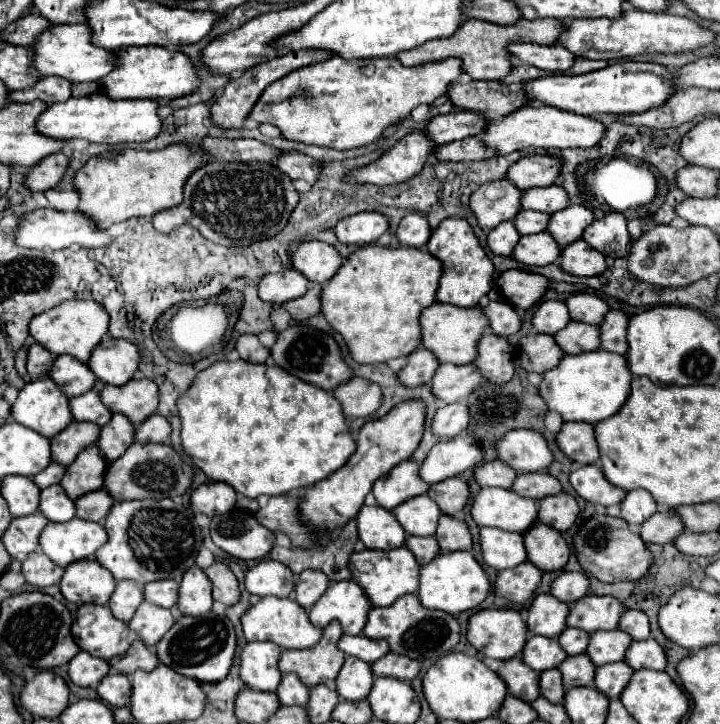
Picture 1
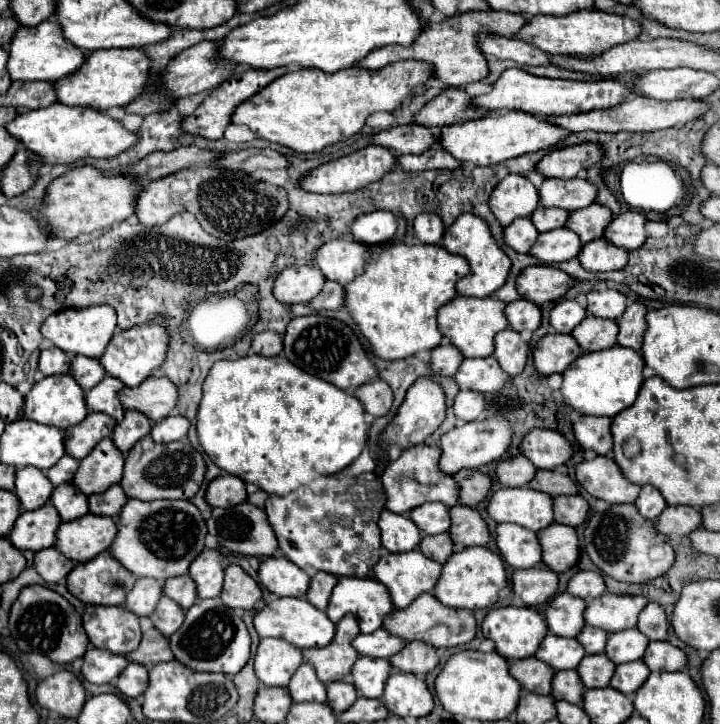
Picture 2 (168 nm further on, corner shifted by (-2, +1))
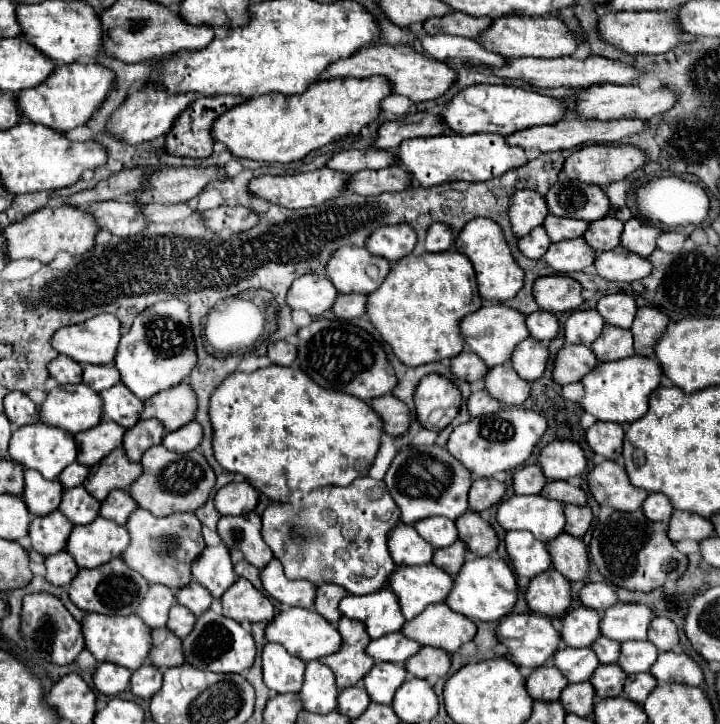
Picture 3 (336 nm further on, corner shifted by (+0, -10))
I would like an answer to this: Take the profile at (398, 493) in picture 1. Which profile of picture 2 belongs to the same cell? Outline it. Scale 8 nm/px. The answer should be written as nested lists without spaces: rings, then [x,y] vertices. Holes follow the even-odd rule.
[[[413,446],[401,452],[397,460],[391,460],[381,476],[385,492],[385,508],[397,514],[407,514],[409,510],[421,506],[423,502],[443,502],[447,506],[457,504],[455,480],[439,470],[441,450],[437,446]]]

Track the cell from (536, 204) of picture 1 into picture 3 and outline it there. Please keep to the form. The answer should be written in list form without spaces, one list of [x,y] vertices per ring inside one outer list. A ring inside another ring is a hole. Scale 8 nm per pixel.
[[[559,181],[545,195],[547,207],[557,217],[597,221],[609,213],[609,197],[599,185]]]

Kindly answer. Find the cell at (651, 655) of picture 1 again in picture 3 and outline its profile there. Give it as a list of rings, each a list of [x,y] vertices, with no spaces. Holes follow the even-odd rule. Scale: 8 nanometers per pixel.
[[[661,653],[655,667],[651,667],[651,675],[657,677],[659,683],[685,683],[685,685],[703,685],[703,669],[685,653]]]

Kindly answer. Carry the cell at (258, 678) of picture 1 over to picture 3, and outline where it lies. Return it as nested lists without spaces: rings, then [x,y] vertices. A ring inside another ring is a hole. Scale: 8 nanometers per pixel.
[[[267,643],[261,659],[265,685],[273,693],[297,693],[301,689],[305,661],[289,655],[279,643]]]

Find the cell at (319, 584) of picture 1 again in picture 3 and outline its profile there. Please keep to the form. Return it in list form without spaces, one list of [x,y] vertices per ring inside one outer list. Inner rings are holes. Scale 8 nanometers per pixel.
[[[323,583],[317,587],[317,599],[315,599],[315,609],[319,615],[323,615],[329,623],[337,623],[341,619],[339,611],[339,601],[347,595],[347,591],[339,585]]]

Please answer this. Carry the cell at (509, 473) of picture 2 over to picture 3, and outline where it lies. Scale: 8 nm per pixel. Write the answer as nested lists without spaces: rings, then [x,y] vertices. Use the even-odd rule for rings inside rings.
[[[525,465],[515,471],[513,475],[513,489],[517,495],[537,495],[545,487],[547,477],[543,475],[541,467],[535,465]]]

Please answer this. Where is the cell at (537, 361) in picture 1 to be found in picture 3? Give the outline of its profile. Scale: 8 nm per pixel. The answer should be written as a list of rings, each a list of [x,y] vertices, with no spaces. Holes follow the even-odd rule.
[[[565,345],[555,359],[555,369],[553,369],[553,379],[559,385],[567,383],[577,383],[581,381],[587,373],[591,373],[597,367],[597,357],[591,351],[591,347],[585,345]]]

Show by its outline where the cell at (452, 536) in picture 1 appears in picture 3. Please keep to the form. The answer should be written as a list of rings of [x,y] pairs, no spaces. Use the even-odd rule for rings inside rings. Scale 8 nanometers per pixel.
[[[467,511],[465,515],[461,515],[455,521],[455,525],[459,529],[459,539],[463,539],[467,543],[471,553],[485,557],[485,555],[497,551],[497,547],[499,547],[497,533],[487,521],[481,519],[479,513]]]

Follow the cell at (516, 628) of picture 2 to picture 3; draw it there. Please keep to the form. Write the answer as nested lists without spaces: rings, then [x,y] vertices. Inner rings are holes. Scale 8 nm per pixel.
[[[523,613],[507,615],[497,627],[497,637],[507,645],[509,655],[513,655],[519,667],[539,667],[561,645],[561,633],[553,627],[549,617]]]

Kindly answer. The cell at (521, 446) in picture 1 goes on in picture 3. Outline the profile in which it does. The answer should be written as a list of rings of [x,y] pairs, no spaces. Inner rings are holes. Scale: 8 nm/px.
[[[553,441],[543,447],[539,465],[543,467],[543,473],[547,473],[549,481],[557,481],[583,475],[587,469],[587,457],[585,451],[573,441]]]

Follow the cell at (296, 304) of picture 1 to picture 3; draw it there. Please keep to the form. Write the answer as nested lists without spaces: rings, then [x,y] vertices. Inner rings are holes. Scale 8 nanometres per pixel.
[[[339,295],[339,299],[335,301],[333,313],[341,319],[355,319],[355,317],[363,317],[367,313],[367,295]]]

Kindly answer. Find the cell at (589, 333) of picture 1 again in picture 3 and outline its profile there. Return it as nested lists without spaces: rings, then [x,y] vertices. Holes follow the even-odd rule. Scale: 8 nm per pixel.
[[[611,327],[603,329],[603,335],[591,345],[599,361],[617,361],[633,355],[633,335],[629,329]]]

